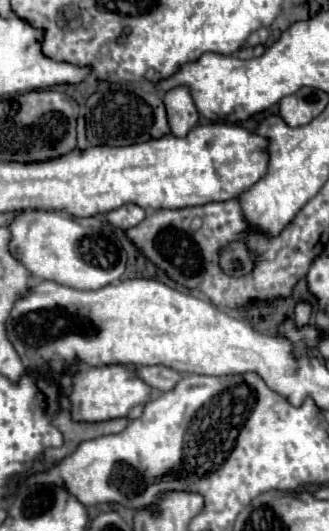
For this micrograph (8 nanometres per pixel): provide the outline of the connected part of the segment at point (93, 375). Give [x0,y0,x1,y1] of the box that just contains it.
[70,364,154,422]

